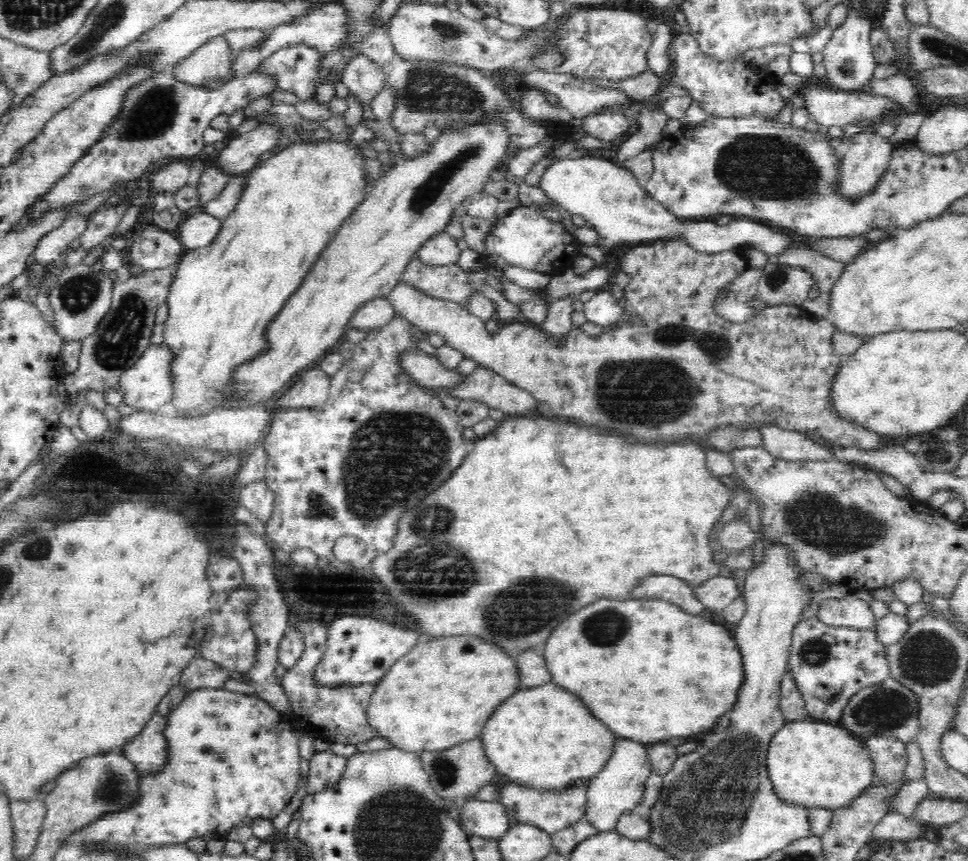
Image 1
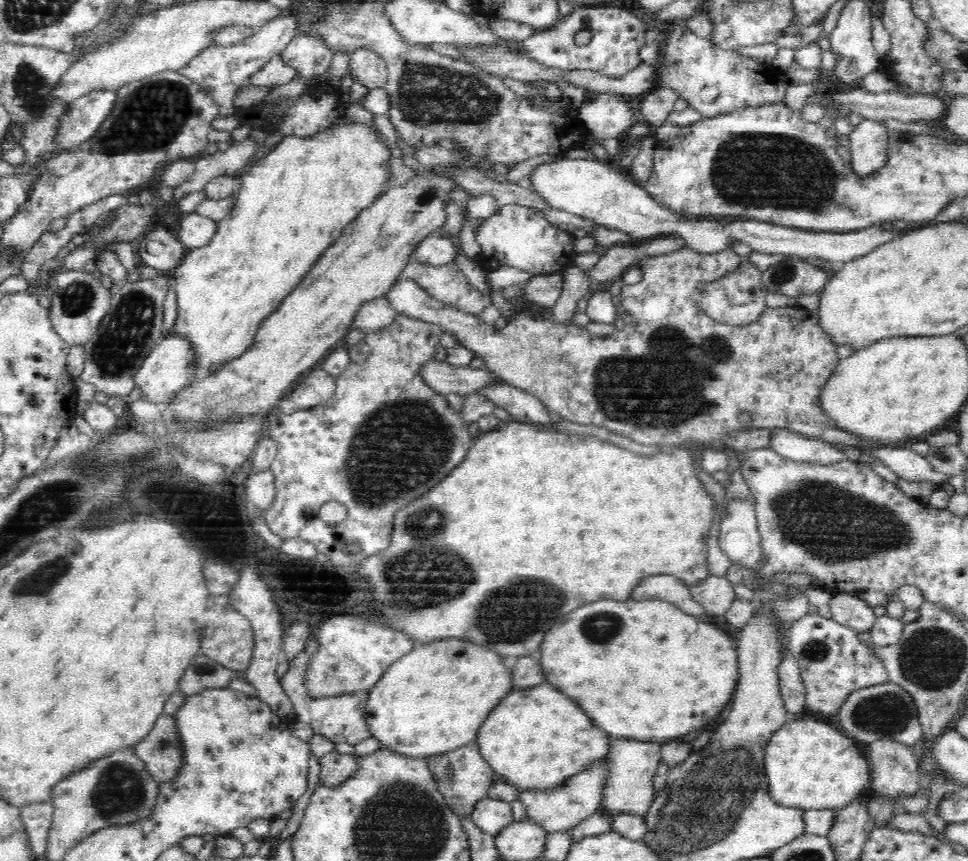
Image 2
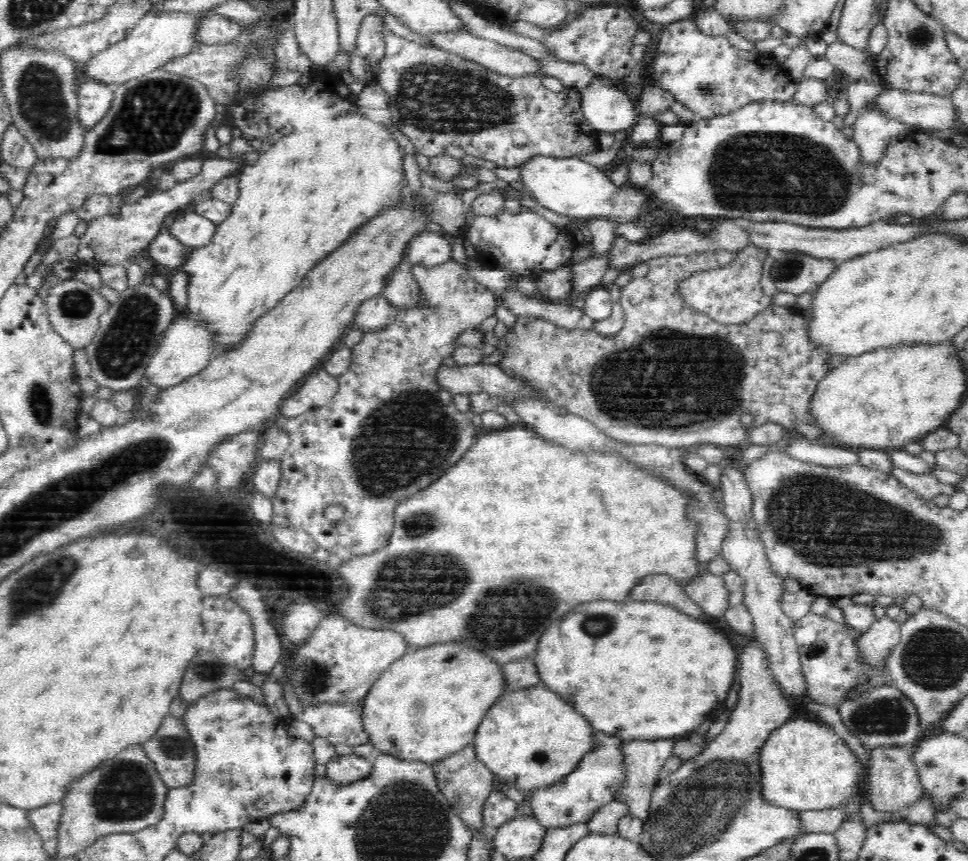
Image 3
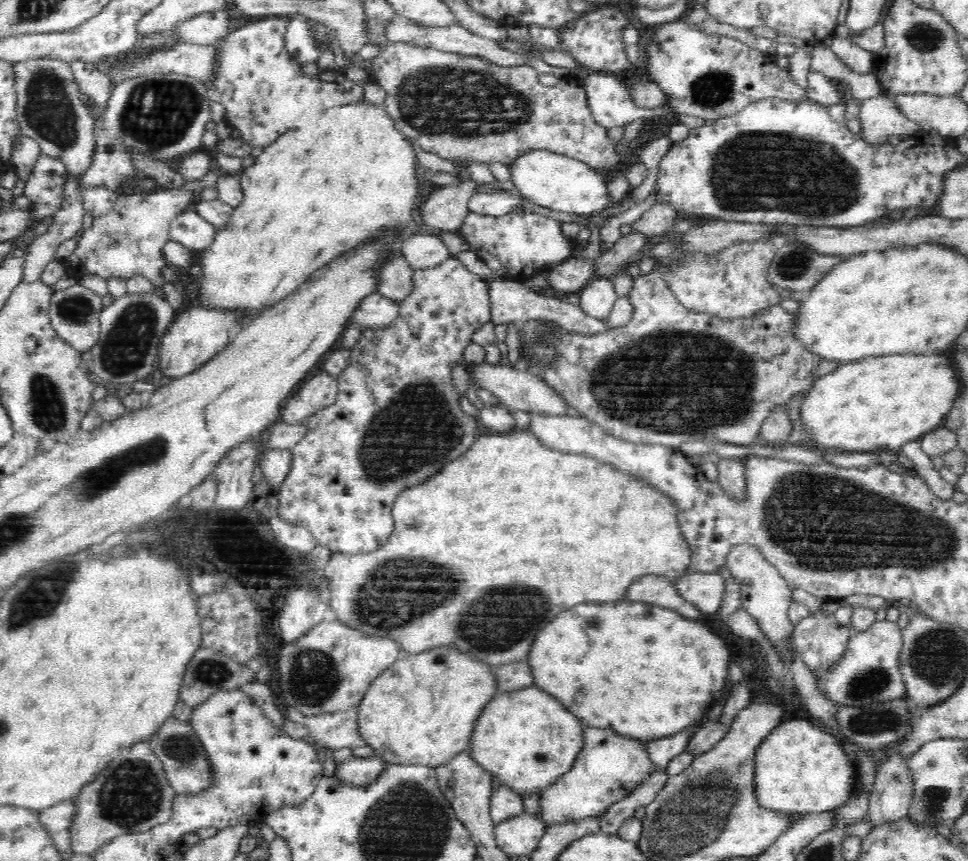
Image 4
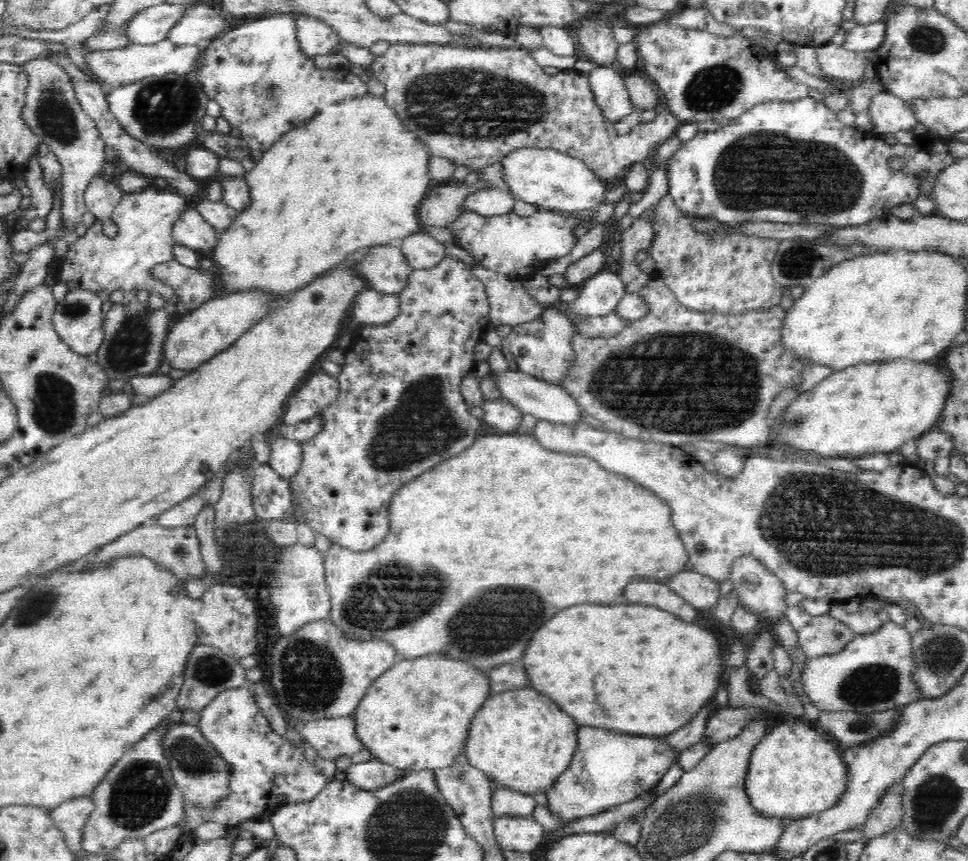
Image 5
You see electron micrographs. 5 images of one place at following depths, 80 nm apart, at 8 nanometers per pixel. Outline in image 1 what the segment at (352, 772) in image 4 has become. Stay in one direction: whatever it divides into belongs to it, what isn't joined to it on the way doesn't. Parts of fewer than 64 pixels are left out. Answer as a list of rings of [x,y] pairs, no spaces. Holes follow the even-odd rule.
[[[331,751],[316,753],[308,760],[304,790],[308,794],[327,790],[344,774],[346,759]]]

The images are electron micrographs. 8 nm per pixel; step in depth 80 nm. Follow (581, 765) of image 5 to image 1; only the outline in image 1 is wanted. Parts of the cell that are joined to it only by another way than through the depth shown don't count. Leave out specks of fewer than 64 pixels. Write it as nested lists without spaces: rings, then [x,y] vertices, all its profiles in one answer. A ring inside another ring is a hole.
[[[497,774],[494,784],[498,788],[498,801],[505,810],[509,820],[517,824],[530,824],[544,829],[549,835],[568,828],[571,824],[583,818],[585,791],[588,782],[580,785],[551,792],[530,786],[521,786],[514,783],[508,776]]]

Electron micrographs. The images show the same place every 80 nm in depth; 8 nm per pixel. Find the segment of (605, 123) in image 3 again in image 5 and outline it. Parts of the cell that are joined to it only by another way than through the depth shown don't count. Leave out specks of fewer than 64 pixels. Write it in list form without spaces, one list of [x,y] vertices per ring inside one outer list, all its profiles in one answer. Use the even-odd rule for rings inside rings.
[[[597,66],[587,75],[588,86],[600,114],[612,124],[636,114],[622,76],[613,66]]]

